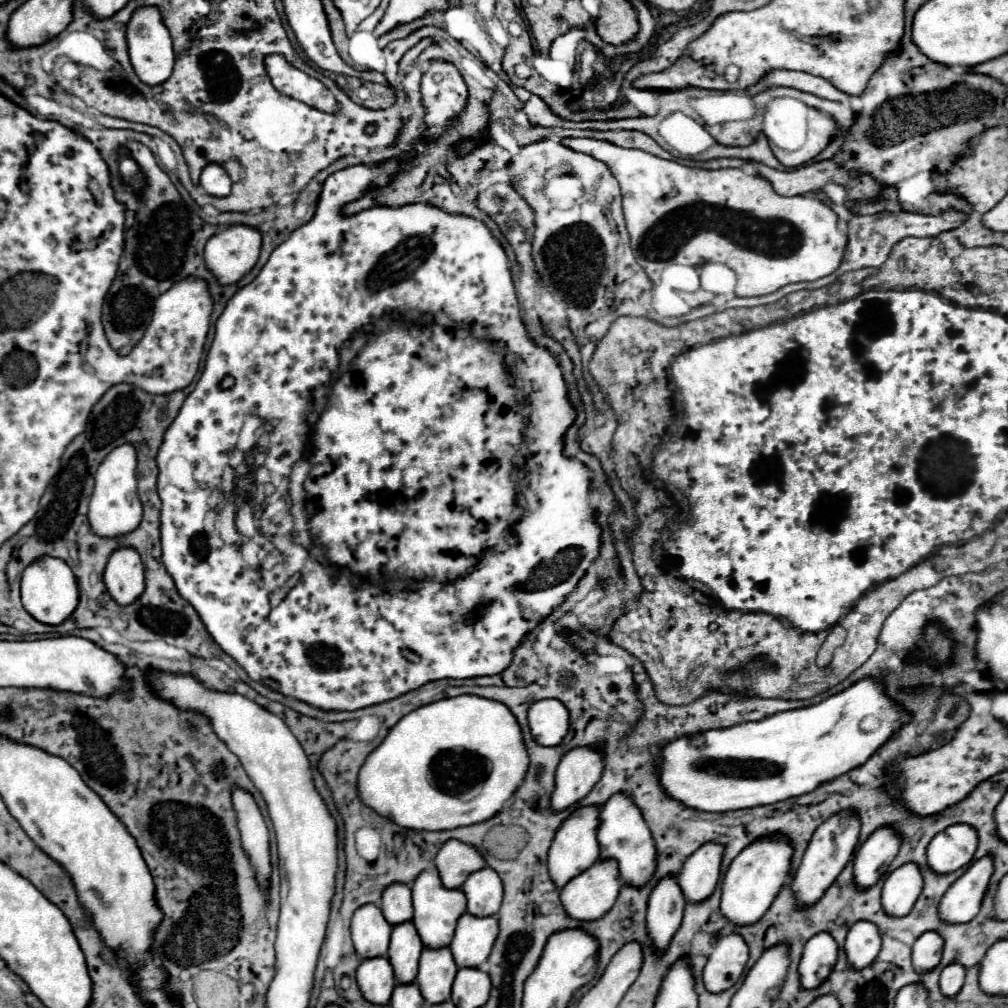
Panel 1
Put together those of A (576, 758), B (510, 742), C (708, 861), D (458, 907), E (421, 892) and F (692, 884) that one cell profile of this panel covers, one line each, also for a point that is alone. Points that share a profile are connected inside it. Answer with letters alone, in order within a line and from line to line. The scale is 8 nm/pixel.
A
B
C F
D E

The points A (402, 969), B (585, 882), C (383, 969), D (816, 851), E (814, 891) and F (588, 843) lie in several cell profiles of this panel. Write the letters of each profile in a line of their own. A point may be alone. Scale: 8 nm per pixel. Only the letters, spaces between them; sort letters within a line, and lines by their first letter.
A
B
C
D E
F

